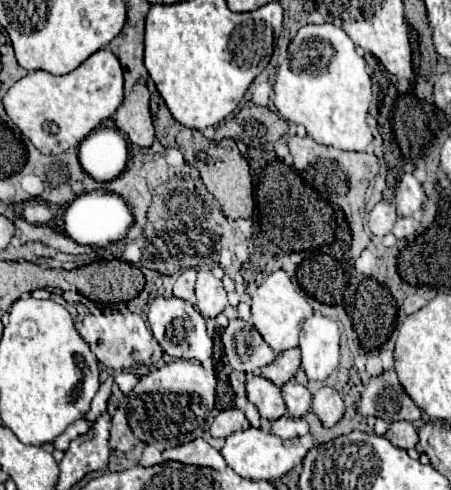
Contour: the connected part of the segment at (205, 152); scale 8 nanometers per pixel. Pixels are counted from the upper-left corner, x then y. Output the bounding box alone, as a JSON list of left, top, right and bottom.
[149,79,253,219]

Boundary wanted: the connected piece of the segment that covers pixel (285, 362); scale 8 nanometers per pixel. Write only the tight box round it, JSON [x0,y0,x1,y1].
[261,349,301,387]

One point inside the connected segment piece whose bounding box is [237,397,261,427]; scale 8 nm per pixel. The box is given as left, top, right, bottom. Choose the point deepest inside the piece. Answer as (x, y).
(248, 408)

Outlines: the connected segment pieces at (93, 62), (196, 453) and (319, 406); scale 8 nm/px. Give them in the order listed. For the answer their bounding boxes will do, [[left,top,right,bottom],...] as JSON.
[[3,49,123,155],[163,439,227,471],[313,387,345,427]]

